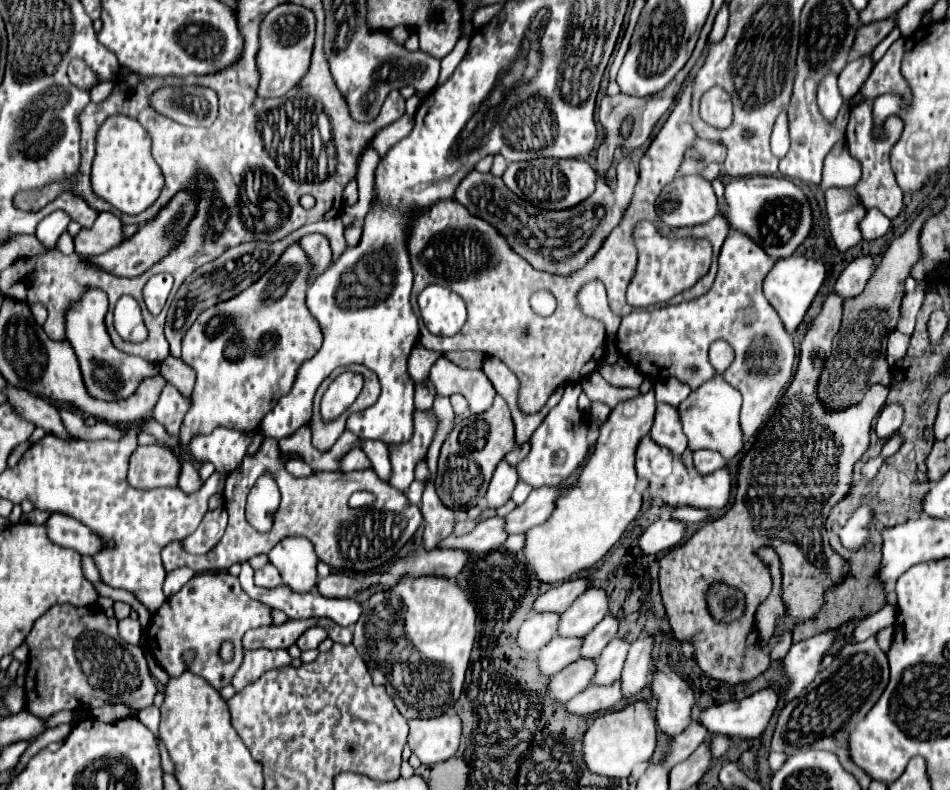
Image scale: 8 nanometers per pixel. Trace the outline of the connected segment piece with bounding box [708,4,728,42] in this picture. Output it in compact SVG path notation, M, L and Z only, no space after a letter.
M724 4L720 8L716 20L714 20L714 28L710 32L710 40L708 42L720 42L724 38L724 34L726 34L726 26L728 26L728 6Z

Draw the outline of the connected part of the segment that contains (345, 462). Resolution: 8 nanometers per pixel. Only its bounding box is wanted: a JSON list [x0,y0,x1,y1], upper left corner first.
[340,448,372,472]

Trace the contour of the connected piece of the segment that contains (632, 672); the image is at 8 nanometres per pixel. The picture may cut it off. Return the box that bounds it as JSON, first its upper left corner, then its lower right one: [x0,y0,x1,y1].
[622,638,652,700]

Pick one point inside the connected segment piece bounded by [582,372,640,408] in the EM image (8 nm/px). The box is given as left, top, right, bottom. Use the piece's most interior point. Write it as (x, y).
(595, 387)

